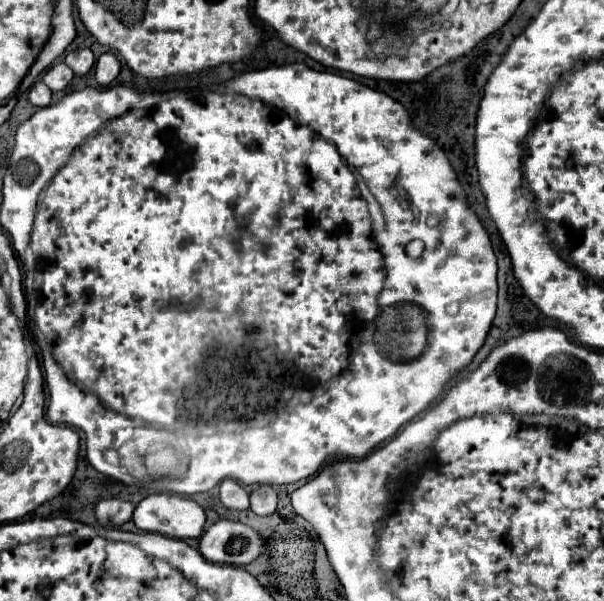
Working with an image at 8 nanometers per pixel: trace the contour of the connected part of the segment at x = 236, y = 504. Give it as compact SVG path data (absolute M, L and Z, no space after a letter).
M223 480L221 482L221 502L229 510L247 510L249 494L235 480Z

